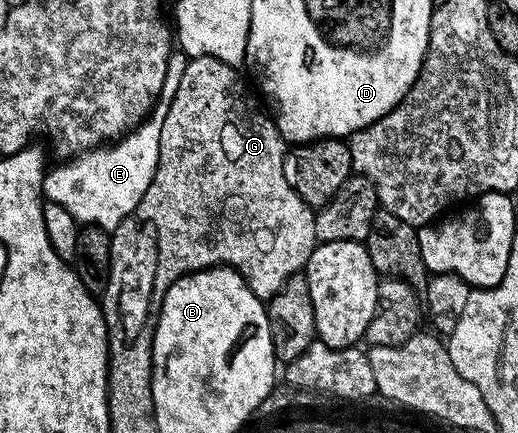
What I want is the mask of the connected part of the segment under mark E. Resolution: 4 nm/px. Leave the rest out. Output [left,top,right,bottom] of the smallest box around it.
[42,111,163,230]

